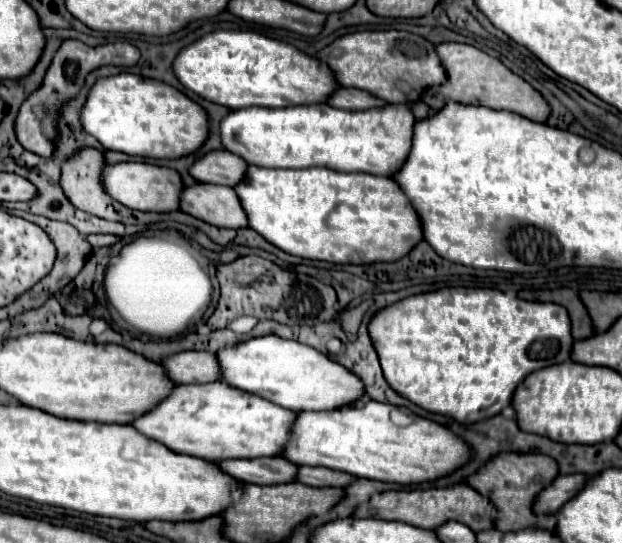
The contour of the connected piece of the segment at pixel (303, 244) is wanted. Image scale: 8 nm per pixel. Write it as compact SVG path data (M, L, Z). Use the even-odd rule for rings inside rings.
M248 166L242 182L232 186L246 212L248 226L280 250L308 260L334 264L392 262L422 240L420 222L398 184L374 174L336 172L328 168L274 170Z

